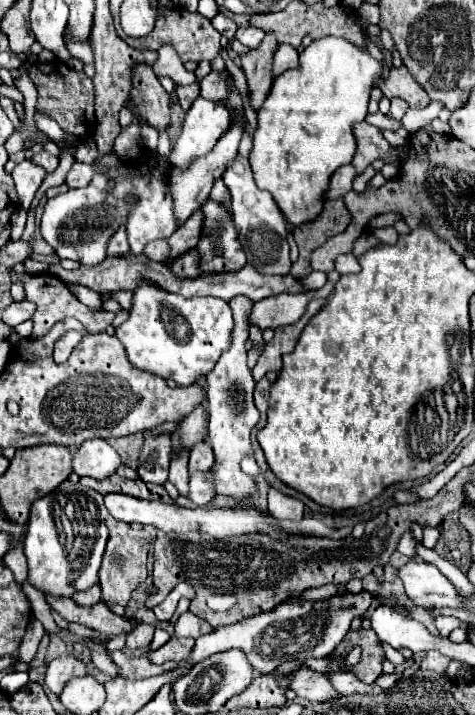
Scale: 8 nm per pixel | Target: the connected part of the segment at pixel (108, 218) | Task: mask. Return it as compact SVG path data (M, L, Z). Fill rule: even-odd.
M94 176L88 186L68 190L66 194L58 194L46 202L40 220L40 234L54 248L60 260L68 258L86 266L96 266L106 258L110 234L114 234L130 214L130 206L126 206L122 198L114 198L110 190L114 190L114 186L110 186L108 178Z

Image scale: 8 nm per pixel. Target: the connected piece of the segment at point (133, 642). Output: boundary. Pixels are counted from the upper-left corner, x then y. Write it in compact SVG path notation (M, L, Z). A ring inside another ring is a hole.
M140 624L134 634L128 634L126 638L126 646L128 648L144 648L144 646L150 646L152 642L152 634L154 634L154 626L152 624Z

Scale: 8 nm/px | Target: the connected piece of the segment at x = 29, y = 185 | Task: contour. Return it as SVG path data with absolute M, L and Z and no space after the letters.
M30 160L16 164L16 168L12 170L12 178L16 182L16 190L20 196L20 208L24 208L24 210L30 208L34 194L36 194L40 182L44 180L44 176L46 176L46 172L42 172L42 168L34 166Z

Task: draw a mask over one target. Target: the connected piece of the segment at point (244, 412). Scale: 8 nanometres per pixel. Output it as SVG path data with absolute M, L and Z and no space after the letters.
M238 296L230 300L230 308L234 314L234 332L232 332L232 344L230 348L220 356L214 370L208 374L208 414L210 414L210 446L216 456L216 464L212 468L214 472L214 484L216 492L222 496L232 496L236 502L244 502L256 492L256 484L252 476L244 474L240 470L240 460L252 452L250 446L250 432L260 420L260 412L254 406L254 378L252 372L246 366L246 340L248 340L248 314L252 310L252 302L246 296Z

